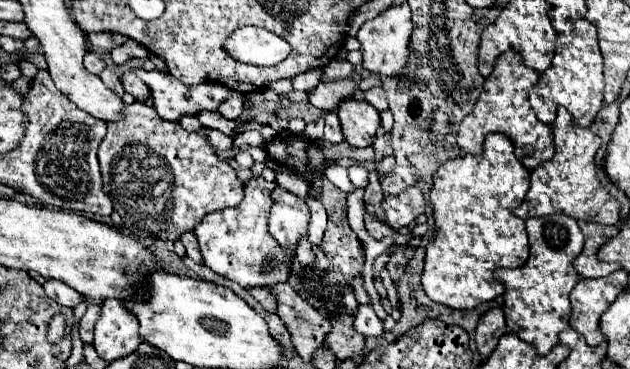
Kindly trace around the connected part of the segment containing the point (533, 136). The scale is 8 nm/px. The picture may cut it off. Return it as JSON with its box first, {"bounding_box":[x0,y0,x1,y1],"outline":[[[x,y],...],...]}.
{"bounding_box":[458,52,554,170],"outline":[[[504,52],[496,60],[494,72],[486,78],[484,90],[472,110],[464,118],[458,130],[458,146],[468,154],[482,154],[484,138],[490,132],[506,134],[516,146],[516,158],[528,168],[534,170],[540,162],[550,160],[554,156],[554,136],[550,136],[550,126],[540,122],[530,108],[528,94],[534,84],[540,80],[540,74],[524,64],[524,58],[516,52]]]}

